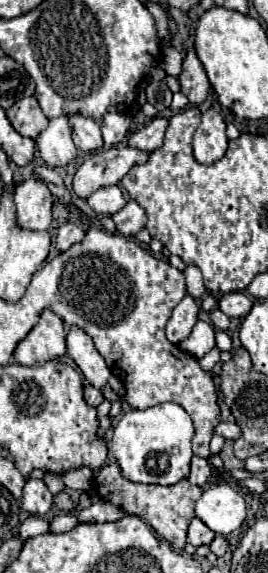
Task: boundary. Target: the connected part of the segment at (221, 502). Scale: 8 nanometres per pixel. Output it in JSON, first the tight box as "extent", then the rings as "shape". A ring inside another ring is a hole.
{"extent":[195,483,245,535],"shape":[[[231,483],[209,485],[195,503],[195,515],[215,533],[229,535],[245,519],[245,501]]]}

